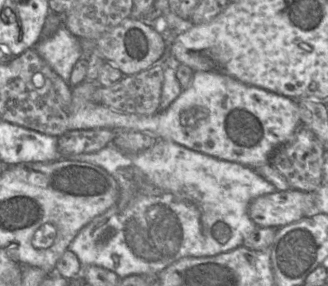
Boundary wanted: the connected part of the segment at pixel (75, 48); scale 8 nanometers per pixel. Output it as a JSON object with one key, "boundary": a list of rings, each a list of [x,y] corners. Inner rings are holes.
{"boundary":[[[63,24],[53,35],[41,39],[33,48],[68,84],[74,65],[84,56],[80,38],[74,36]]]}

